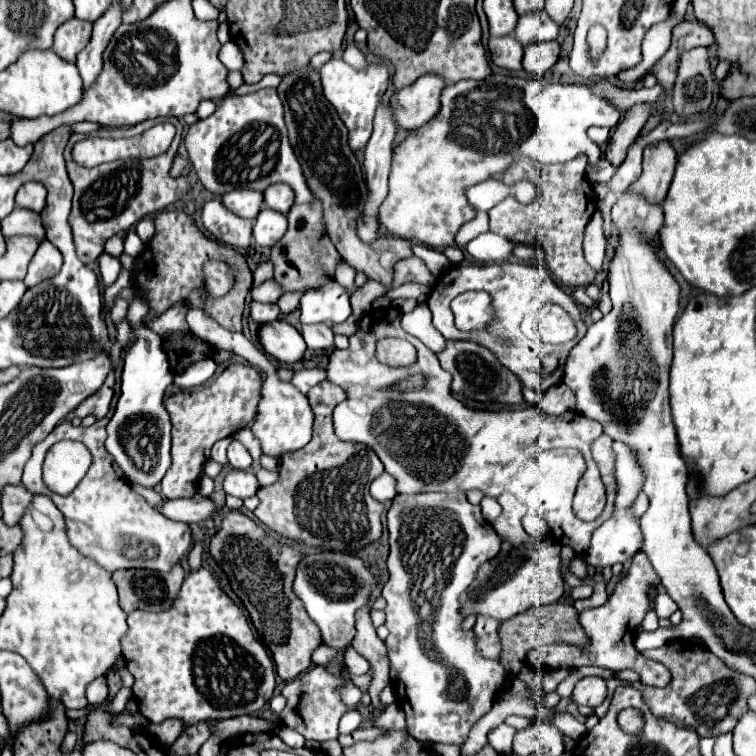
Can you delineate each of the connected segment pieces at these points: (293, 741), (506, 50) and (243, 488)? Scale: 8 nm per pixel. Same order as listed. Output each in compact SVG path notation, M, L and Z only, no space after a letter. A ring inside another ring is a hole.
M285 725L279 726L276 734L283 740L283 742L291 748L301 748L305 745L305 738L303 735L298 733Z
M501 36L501 38L489 38L489 52L493 64L505 70L521 70L523 60L523 46L517 44L513 36Z
M231 470L225 476L225 494L229 496L237 496L237 498L247 498L247 496L255 496L255 492L259 490L259 482L255 478L253 472L249 470Z

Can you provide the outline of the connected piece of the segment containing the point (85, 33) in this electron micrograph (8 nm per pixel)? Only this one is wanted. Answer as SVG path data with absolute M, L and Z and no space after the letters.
M79 18L67 20L55 32L53 52L63 60L73 62L77 58L77 54L89 44L91 28L93 28L93 24L87 20L79 20Z

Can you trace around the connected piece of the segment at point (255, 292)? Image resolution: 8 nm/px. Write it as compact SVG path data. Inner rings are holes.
M267 280L261 286L253 288L251 296L257 302L277 302L283 296L283 290L281 290L281 286L275 280Z

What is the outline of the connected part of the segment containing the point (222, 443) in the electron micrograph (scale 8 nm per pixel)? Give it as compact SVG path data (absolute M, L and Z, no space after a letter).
M231 436L229 438L223 438L223 440L217 440L215 444L213 444L213 448L211 448L211 458L213 460L217 460L219 464L227 464L227 456L225 456L225 450L227 450L227 446L231 444Z

